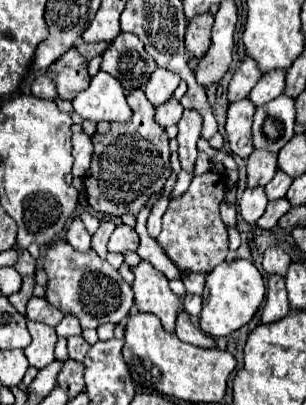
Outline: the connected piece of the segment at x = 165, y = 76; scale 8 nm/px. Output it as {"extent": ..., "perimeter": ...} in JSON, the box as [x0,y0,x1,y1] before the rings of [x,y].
{"extent":[146,68,180,106],"perimeter":[[[156,68],[156,72],[150,76],[150,80],[146,84],[146,98],[154,106],[160,106],[160,104],[164,104],[166,100],[172,98],[174,90],[178,88],[178,84],[180,84],[178,74],[162,70],[162,68]]]}

